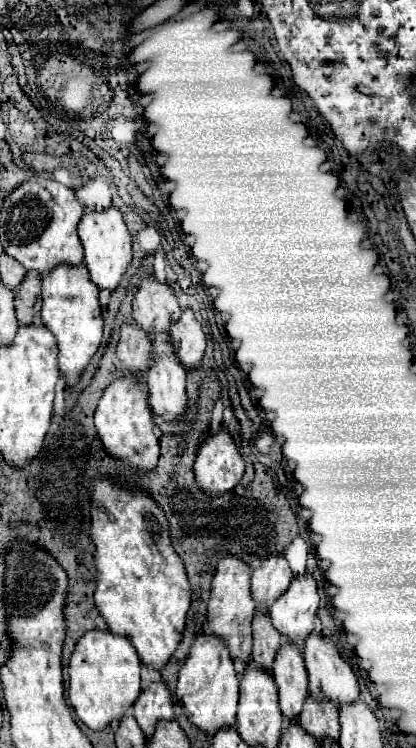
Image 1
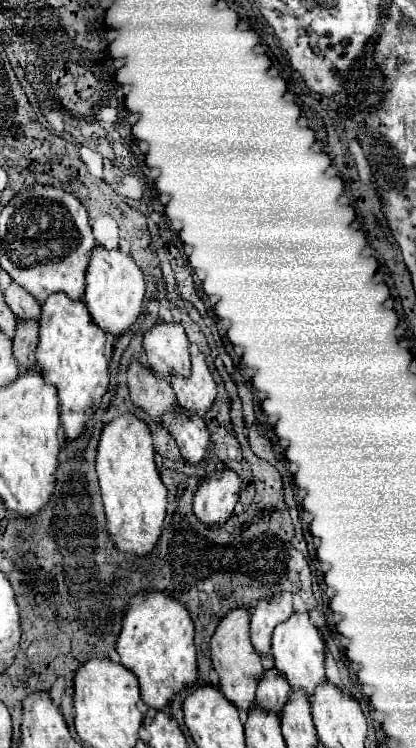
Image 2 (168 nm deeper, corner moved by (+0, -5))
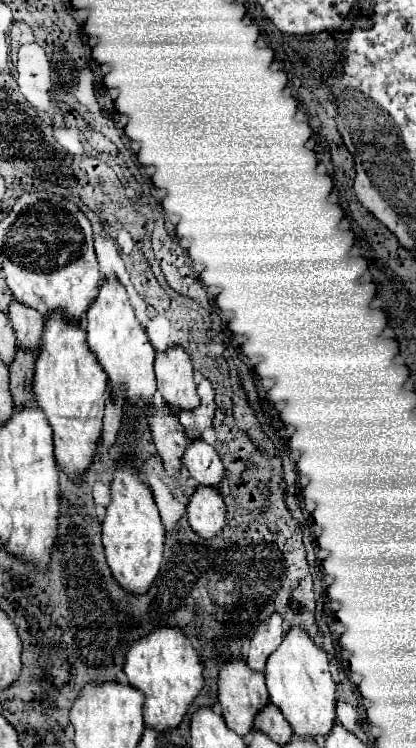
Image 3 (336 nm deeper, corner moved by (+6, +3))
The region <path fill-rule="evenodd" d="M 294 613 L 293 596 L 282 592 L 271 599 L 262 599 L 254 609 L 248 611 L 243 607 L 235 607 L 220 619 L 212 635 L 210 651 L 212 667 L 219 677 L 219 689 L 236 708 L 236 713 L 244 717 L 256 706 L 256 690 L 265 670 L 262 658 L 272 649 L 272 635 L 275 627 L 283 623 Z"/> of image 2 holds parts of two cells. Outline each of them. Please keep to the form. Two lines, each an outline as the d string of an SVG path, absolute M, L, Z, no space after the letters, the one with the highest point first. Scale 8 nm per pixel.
M287 592L256 603L250 610L250 640L256 654L264 657L271 652L275 627L288 620L293 613L293 596Z
M235 607L220 619L210 643L212 667L219 677L219 689L236 708L236 713L244 717L256 706L256 690L265 670L262 658L256 654L250 640L250 611Z

